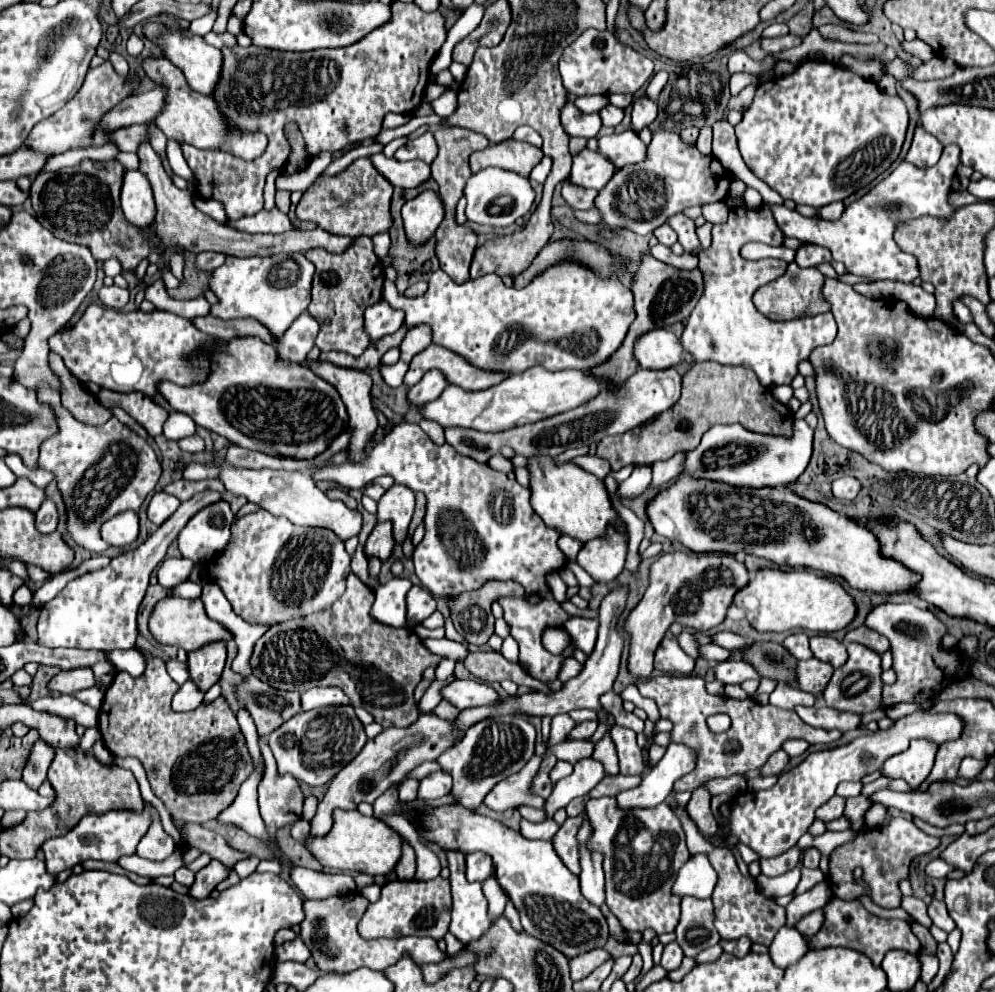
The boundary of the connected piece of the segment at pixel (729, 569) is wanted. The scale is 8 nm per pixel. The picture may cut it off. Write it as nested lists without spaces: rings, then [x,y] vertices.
[[[671,552],[659,556],[649,570],[649,586],[629,614],[625,630],[631,636],[629,672],[635,676],[649,676],[653,672],[653,654],[673,622],[693,628],[695,632],[707,632],[725,620],[727,608],[733,604],[733,596],[749,584],[749,572],[743,562],[731,554],[711,552],[689,556],[685,552]]]

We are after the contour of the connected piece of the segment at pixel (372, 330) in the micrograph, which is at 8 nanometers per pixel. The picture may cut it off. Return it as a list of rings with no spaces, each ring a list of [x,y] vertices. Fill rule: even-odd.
[[[379,300],[365,310],[365,330],[371,334],[371,340],[379,340],[387,334],[397,332],[403,324],[403,318],[403,310],[395,310],[385,300]]]

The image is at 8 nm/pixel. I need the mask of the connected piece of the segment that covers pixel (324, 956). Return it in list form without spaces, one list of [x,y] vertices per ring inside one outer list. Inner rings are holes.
[[[361,894],[333,896],[325,900],[307,900],[303,904],[305,922],[301,922],[301,940],[313,954],[317,968],[335,970],[339,974],[353,972],[361,966],[371,970],[385,970],[393,966],[403,952],[409,952],[417,964],[439,964],[449,958],[447,952],[441,952],[433,938],[399,938],[399,940],[363,940],[357,932],[357,924],[367,910],[369,902]]]

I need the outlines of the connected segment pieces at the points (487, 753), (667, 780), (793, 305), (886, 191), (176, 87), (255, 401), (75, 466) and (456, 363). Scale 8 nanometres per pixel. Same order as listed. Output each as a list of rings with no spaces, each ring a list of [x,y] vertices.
[[[505,714],[505,716],[491,716],[473,724],[467,730],[465,738],[459,744],[445,750],[437,762],[443,766],[445,772],[453,776],[451,794],[459,798],[457,802],[469,806],[469,810],[475,810],[497,782],[519,772],[533,754],[535,754],[533,724],[521,716]]]
[[[673,742],[659,764],[643,774],[641,786],[633,790],[625,790],[617,796],[617,804],[621,808],[653,808],[661,804],[673,790],[675,780],[689,774],[697,764],[697,750],[685,744]]]
[[[791,262],[783,278],[777,278],[775,282],[771,282],[771,286],[763,286],[755,292],[753,302],[755,308],[761,314],[765,314],[769,320],[793,320],[793,318],[817,316],[831,310],[831,304],[823,298],[823,284],[825,284],[825,276],[817,268],[803,270],[795,262]]]
[[[949,144],[943,148],[941,160],[931,168],[917,168],[909,162],[901,162],[885,180],[873,186],[865,196],[849,204],[843,216],[835,222],[821,218],[805,218],[797,210],[785,206],[769,206],[779,220],[781,230],[789,238],[799,238],[801,242],[825,246],[831,250],[833,260],[841,260],[851,274],[867,276],[873,280],[901,280],[913,282],[919,278],[919,264],[913,254],[903,252],[893,240],[899,222],[907,222],[921,216],[935,216],[947,220],[957,210],[951,206],[949,194],[953,190],[953,178],[959,164],[959,146]]]
[[[155,56],[143,58],[143,70],[157,86],[161,86],[165,90],[165,104],[163,104],[163,110],[155,116],[155,124],[167,138],[193,144],[195,148],[229,150],[231,154],[235,154],[243,160],[253,160],[253,158],[261,156],[263,150],[267,148],[265,134],[231,132],[227,128],[225,118],[219,114],[219,108],[215,106],[215,102],[209,96],[191,90],[191,86],[187,86],[187,82],[183,82],[183,74],[179,74],[179,70],[175,70],[175,66],[171,66],[171,62],[167,62],[165,58],[155,58]]]
[[[255,336],[233,338],[223,346],[213,346],[209,354],[209,376],[205,382],[177,386],[165,380],[159,382],[157,390],[173,410],[191,416],[197,426],[217,432],[241,448],[259,450],[273,456],[287,456],[295,460],[315,458],[325,452],[337,434],[347,428],[347,412],[333,386],[315,376],[307,366],[287,366],[287,362],[279,362],[275,348]]]
[[[39,382],[35,392],[39,402],[55,410],[57,422],[57,432],[41,444],[39,464],[51,470],[59,482],[67,506],[67,528],[75,544],[101,554],[109,544],[99,538],[99,526],[123,510],[139,510],[147,494],[157,486],[161,462],[149,442],[117,418],[109,418],[101,426],[87,426],[63,408],[59,392],[47,382]]]
[[[431,344],[411,360],[409,372],[405,374],[405,386],[415,386],[415,382],[419,382],[419,378],[423,378],[423,374],[431,368],[443,370],[449,382],[461,386],[463,390],[485,390],[507,378],[507,374],[503,372],[491,372],[491,370],[477,368],[469,364],[463,356],[443,346]]]

